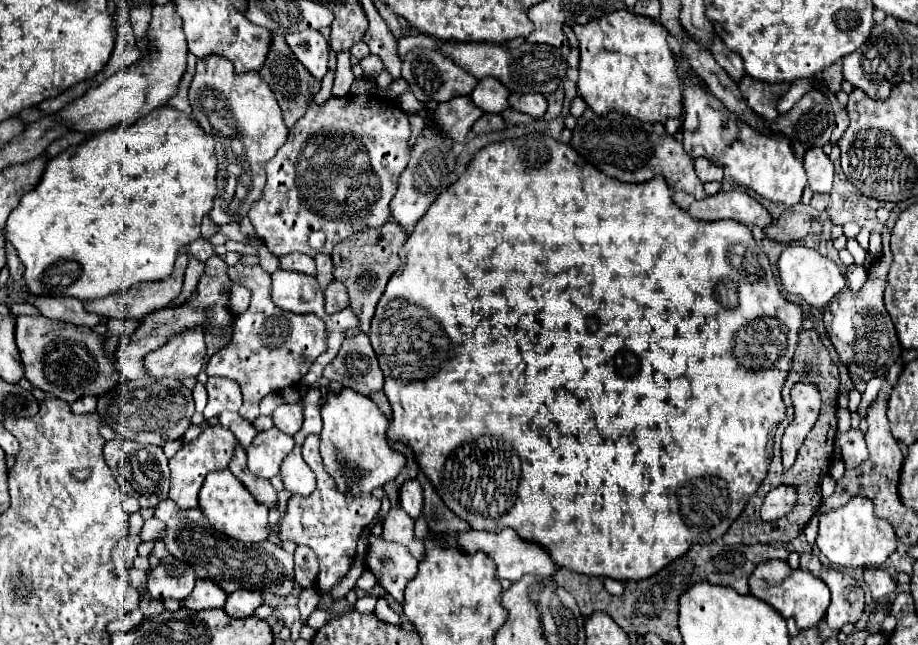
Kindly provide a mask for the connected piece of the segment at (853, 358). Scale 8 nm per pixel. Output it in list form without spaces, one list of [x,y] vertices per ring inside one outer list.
[[[886,225],[882,231],[882,255],[874,259],[872,269],[868,271],[868,281],[858,291],[840,291],[832,303],[824,309],[824,327],[828,339],[836,347],[840,361],[848,367],[850,379],[854,385],[868,383],[872,377],[884,377],[890,365],[902,355],[902,345],[896,337],[896,329],[892,325],[890,315],[884,309],[884,289],[888,285],[888,269],[892,265],[892,251],[890,251],[890,227]]]

